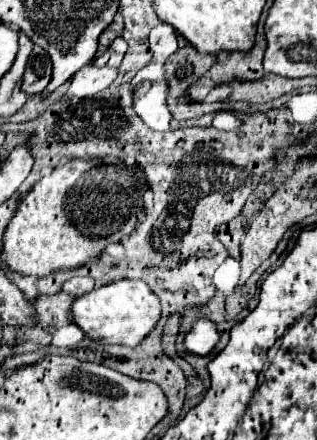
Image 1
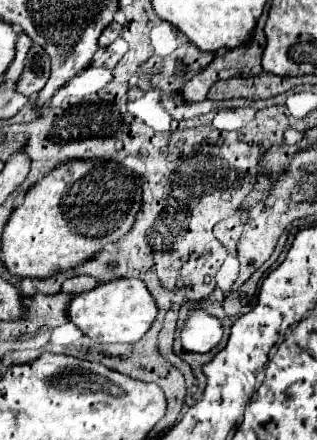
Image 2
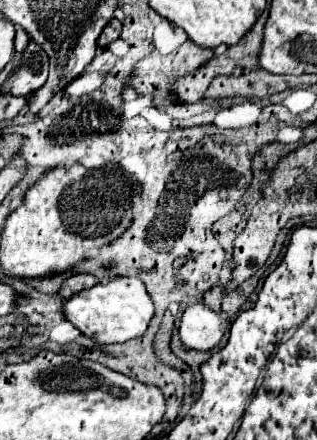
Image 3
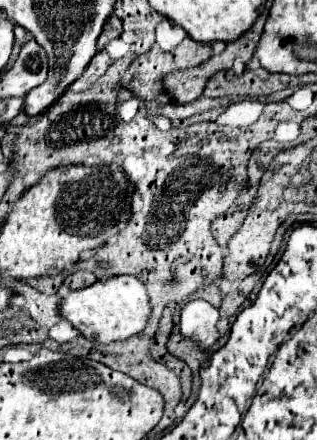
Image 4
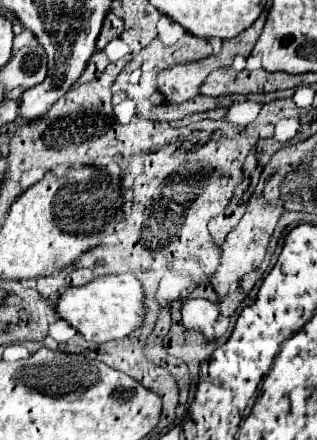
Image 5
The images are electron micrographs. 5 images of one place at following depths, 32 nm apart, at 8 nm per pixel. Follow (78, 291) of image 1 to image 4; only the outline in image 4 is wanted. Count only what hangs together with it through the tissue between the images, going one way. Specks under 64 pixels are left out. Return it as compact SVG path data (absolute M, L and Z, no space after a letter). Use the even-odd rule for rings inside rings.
M78 270L78 272L72 272L70 276L66 276L64 282L70 290L78 290L78 288L90 286L94 280L96 280L96 276L90 270Z

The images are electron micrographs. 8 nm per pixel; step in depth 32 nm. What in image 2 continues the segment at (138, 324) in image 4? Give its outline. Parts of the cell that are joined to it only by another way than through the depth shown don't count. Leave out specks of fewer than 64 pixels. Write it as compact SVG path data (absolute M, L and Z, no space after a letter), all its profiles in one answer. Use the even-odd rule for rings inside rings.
M118 278L98 284L88 292L76 294L66 308L70 322L74 322L88 338L106 344L138 342L152 326L156 312L158 308L152 294L148 292L146 284L138 278Z

